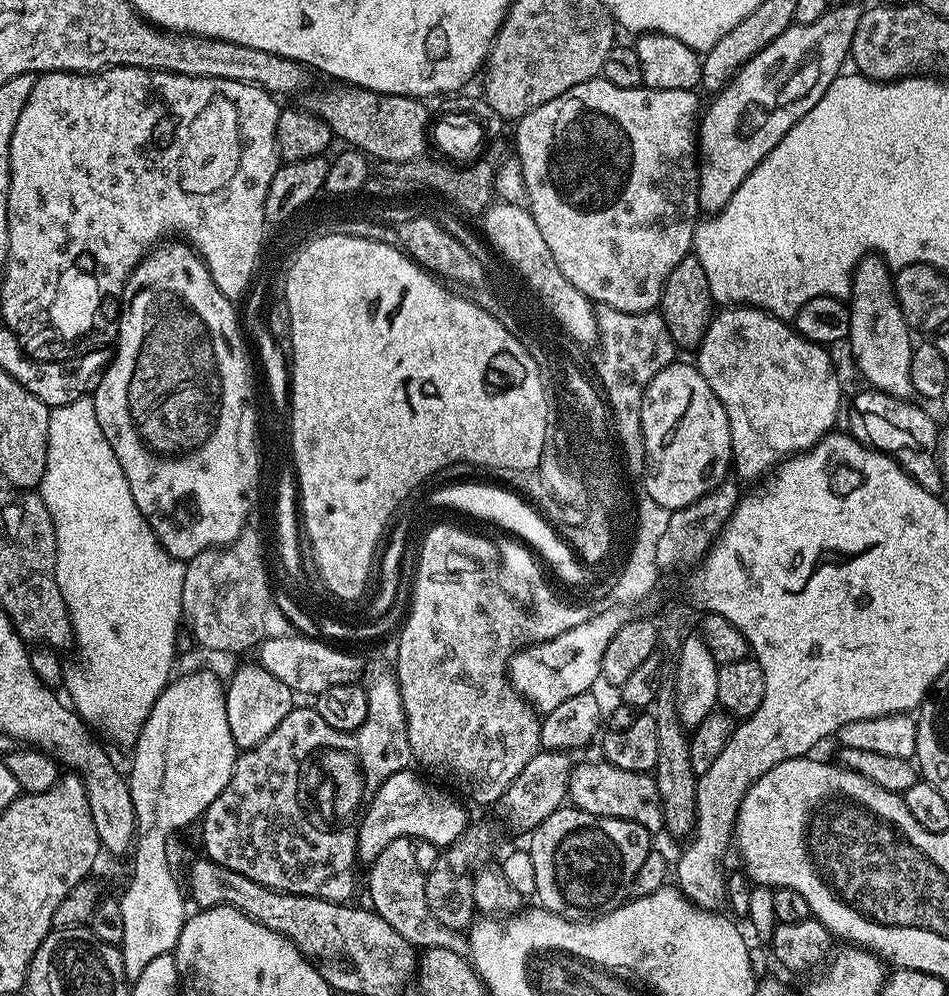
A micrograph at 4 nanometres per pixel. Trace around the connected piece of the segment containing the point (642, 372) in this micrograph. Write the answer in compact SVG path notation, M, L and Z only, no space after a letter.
M602 304L596 308L596 325L598 326L598 347L595 349L596 376L600 379L598 384L606 397L615 431L617 433L620 431L628 440L639 441L640 407L644 387L654 378L654 374L658 374L667 364L677 359L676 343L670 338L670 330L666 330L666 322L656 310L623 312Z

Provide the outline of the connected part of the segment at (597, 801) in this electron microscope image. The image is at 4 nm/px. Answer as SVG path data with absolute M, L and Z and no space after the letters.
M607 762L601 764L577 763L570 774L568 800L586 814L638 822L649 834L664 827L663 806L660 803L655 775L647 772L630 772Z

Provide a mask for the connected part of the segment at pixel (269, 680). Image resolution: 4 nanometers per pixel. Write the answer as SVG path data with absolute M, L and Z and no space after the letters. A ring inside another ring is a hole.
M259 662L241 663L226 684L226 718L237 749L247 750L262 742L294 707L294 692Z

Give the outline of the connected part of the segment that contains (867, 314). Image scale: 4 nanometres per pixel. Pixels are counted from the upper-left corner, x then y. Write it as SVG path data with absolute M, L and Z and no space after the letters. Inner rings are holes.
M875 254L863 256L852 269L848 334L850 345L852 344L852 356L856 359L856 368L872 383L869 385L875 391L901 398L913 395L910 380L913 333L908 321L904 319L900 301L896 299L893 273L884 259Z

